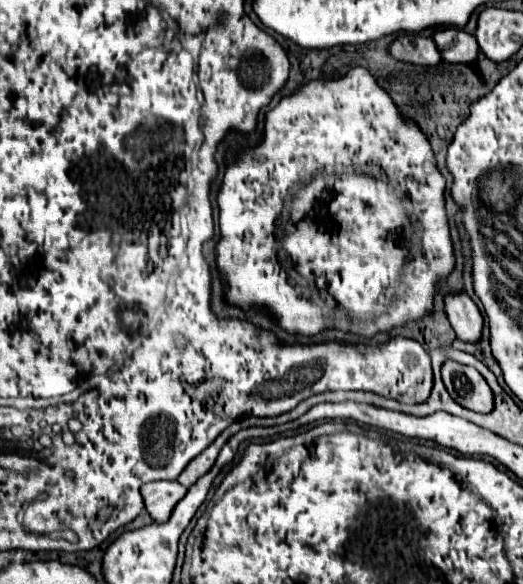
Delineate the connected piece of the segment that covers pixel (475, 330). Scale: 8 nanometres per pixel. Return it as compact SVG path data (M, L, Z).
M458 294L458 296L446 296L444 298L446 304L446 314L448 320L458 336L458 340L462 342L478 342L482 336L482 326L484 326L484 318L478 310L478 306L472 302L472 298L468 294Z

